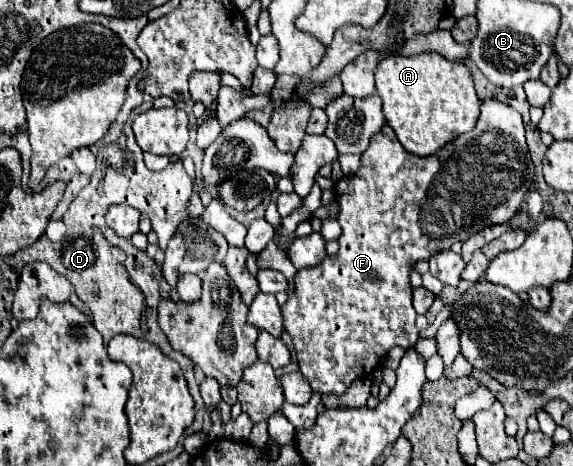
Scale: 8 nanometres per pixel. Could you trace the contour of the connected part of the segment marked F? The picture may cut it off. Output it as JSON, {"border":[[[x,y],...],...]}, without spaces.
{"border":[[[484,100],[482,102],[482,112],[480,112],[480,118],[478,118],[476,126],[470,132],[462,134],[458,140],[446,144],[442,150],[438,150],[432,156],[416,156],[416,154],[406,152],[402,148],[402,144],[398,142],[394,130],[388,124],[378,134],[374,134],[368,150],[362,154],[360,170],[356,174],[352,174],[352,176],[344,176],[334,186],[336,200],[338,200],[338,206],[340,206],[338,222],[342,226],[342,236],[338,240],[338,244],[340,244],[338,254],[326,258],[320,266],[314,266],[314,268],[308,268],[308,270],[300,270],[296,274],[296,278],[294,278],[294,292],[288,296],[288,302],[282,308],[284,328],[292,336],[292,342],[294,342],[294,348],[296,348],[296,358],[298,358],[298,364],[300,364],[300,372],[310,382],[312,390],[318,392],[318,394],[344,394],[354,380],[368,378],[368,374],[372,374],[382,364],[382,358],[386,356],[386,352],[390,348],[394,348],[394,346],[402,346],[404,350],[412,348],[418,342],[418,338],[420,338],[418,330],[416,330],[416,324],[414,324],[416,310],[412,306],[412,286],[410,286],[410,274],[414,270],[414,264],[420,262],[420,260],[430,260],[436,252],[448,250],[454,242],[468,240],[472,234],[480,232],[484,226],[508,222],[522,208],[532,182],[534,182],[534,164],[530,160],[530,152],[528,152],[528,144],[526,144],[524,120],[514,108],[510,108],[508,104],[498,102],[498,100]]]}

